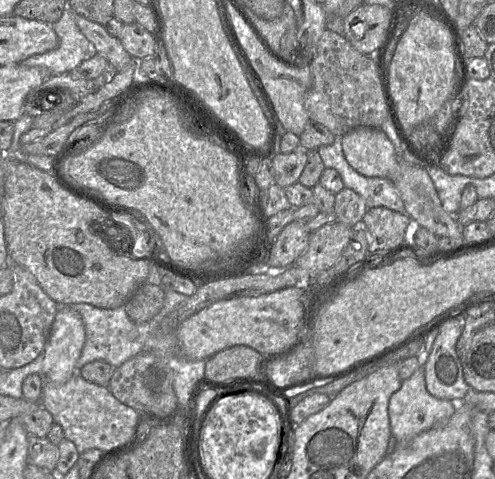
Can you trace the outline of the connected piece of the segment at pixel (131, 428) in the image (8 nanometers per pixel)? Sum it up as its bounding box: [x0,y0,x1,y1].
[41,373,146,454]

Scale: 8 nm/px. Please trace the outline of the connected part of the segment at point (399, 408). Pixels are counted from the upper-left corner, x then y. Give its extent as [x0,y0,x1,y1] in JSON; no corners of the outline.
[389,366,455,442]

